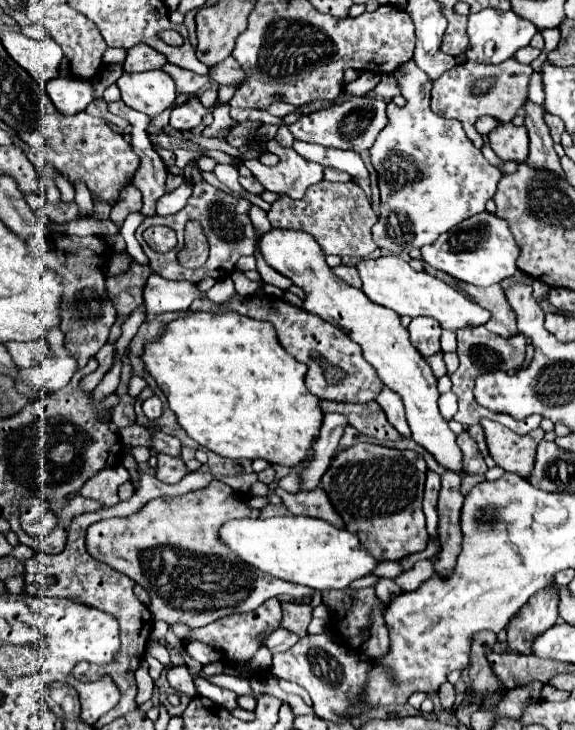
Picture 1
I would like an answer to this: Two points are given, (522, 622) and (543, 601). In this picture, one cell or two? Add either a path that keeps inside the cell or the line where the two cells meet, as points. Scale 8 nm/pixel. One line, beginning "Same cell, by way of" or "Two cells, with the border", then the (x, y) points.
Same cell, by way of (532, 619)

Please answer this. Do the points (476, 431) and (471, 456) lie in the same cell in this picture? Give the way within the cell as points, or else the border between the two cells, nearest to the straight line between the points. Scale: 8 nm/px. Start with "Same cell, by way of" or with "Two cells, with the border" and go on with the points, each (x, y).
Two cells, with the border (467, 431), (469, 432), (469, 435), (478, 443), (481, 455), (484, 458)

